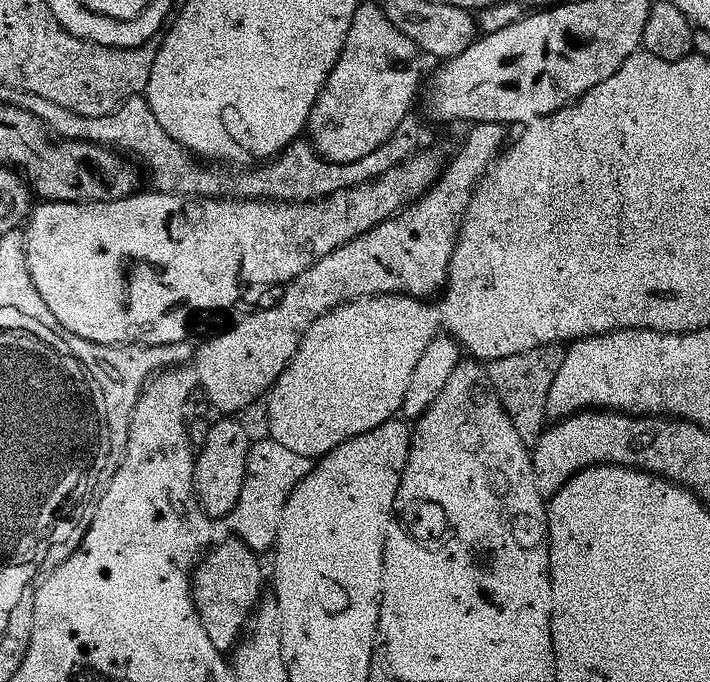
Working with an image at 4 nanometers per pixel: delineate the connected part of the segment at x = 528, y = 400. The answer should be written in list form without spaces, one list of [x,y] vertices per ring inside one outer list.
[[[543,344],[534,350],[498,358],[487,365],[486,375],[491,391],[502,402],[504,412],[510,422],[514,422],[514,430],[518,430],[518,438],[522,438],[526,445],[536,444],[544,432],[548,416],[546,394],[550,394],[550,382],[554,382],[554,374],[558,374],[564,354],[565,349],[559,344]]]

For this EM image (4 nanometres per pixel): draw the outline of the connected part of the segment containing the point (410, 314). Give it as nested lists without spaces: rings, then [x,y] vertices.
[[[386,293],[377,296],[363,296],[357,300],[350,300],[347,303],[338,305],[320,316],[305,332],[304,337],[297,347],[297,352],[288,363],[288,367],[272,384],[266,393],[268,400],[268,432],[272,435],[271,443],[277,448],[285,448],[299,456],[319,458],[332,452],[342,442],[354,438],[358,434],[366,434],[374,430],[374,426],[382,426],[382,422],[393,419],[401,411],[403,399],[406,398],[407,386],[410,384],[411,376],[414,374],[418,360],[427,348],[427,344],[437,337],[438,333],[448,325],[448,320],[440,320],[444,317],[439,303],[425,302],[423,299],[416,299],[402,293]]]

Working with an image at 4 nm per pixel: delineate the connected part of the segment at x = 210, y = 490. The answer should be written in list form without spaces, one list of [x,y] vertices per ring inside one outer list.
[[[220,418],[210,423],[210,435],[206,446],[202,446],[194,456],[194,478],[192,491],[196,494],[196,503],[201,512],[213,518],[226,518],[234,510],[242,494],[246,470],[250,466],[250,443],[248,432],[236,418]]]

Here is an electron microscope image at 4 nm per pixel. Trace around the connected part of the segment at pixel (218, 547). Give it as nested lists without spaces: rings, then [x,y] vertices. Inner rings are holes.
[[[224,538],[207,549],[192,570],[192,601],[196,613],[206,630],[206,638],[214,642],[221,654],[235,649],[261,603],[260,591],[266,588],[266,568],[256,556],[259,555],[241,540]]]

